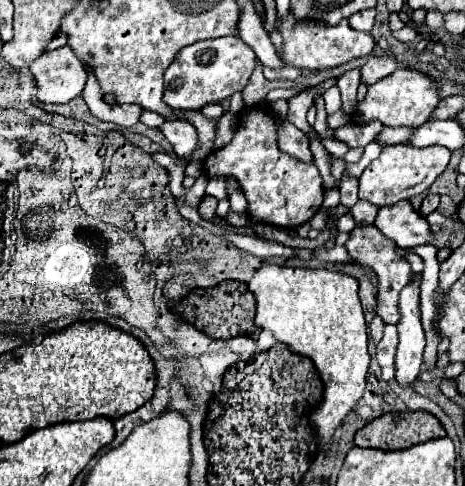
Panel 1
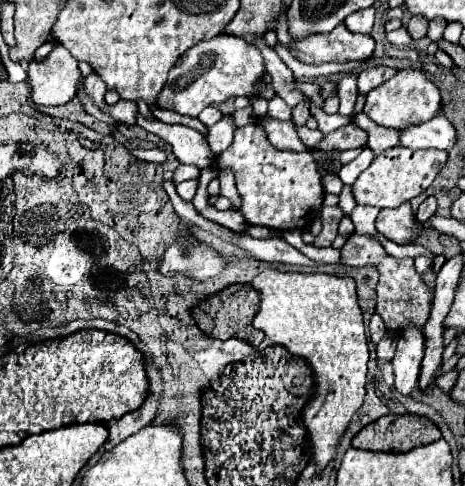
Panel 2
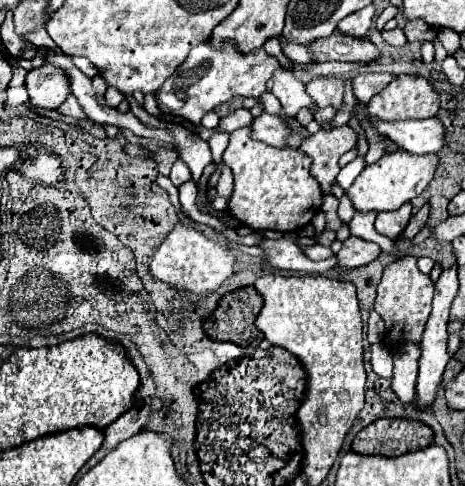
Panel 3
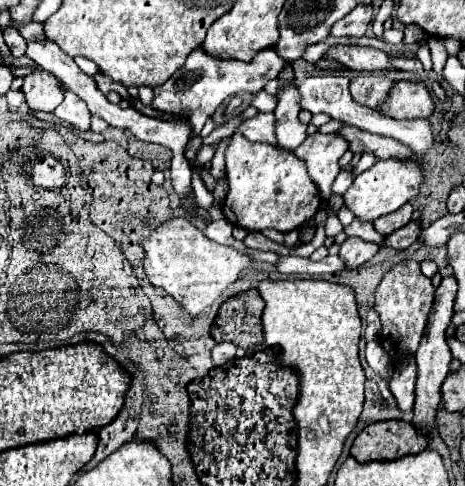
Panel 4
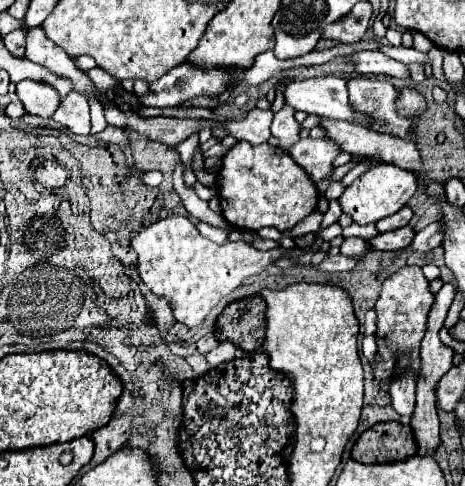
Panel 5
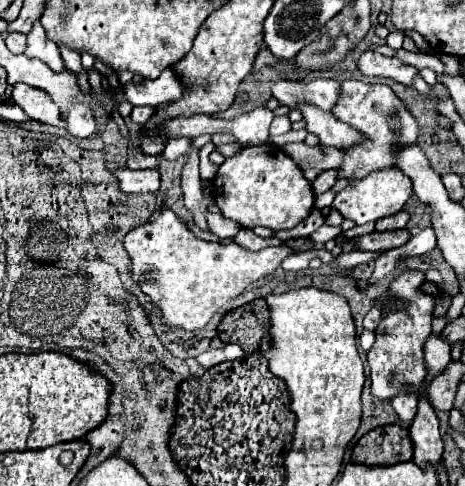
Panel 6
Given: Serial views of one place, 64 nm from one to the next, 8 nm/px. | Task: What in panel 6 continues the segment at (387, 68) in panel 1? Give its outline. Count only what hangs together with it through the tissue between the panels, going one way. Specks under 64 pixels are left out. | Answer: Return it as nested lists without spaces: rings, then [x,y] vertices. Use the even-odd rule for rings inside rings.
[[[360,80],[342,82],[342,98],[338,106],[332,110],[332,114],[366,136],[366,140],[360,146],[346,150],[344,162],[338,168],[340,178],[364,178],[374,170],[392,168],[392,150],[398,150],[406,144],[414,144],[418,138],[418,124],[414,116],[406,110],[404,102],[394,94],[394,90],[384,84],[366,84]]]

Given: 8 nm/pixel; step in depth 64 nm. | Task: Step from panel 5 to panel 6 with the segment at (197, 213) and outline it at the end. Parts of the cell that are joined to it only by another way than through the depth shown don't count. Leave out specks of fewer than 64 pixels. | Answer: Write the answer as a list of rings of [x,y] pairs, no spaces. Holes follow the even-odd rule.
[[[206,210],[206,220],[208,220],[208,228],[212,230],[212,234],[216,234],[220,240],[234,238],[238,234],[238,230],[240,230],[240,226],[236,222],[230,222],[224,216],[212,214],[208,210]]]

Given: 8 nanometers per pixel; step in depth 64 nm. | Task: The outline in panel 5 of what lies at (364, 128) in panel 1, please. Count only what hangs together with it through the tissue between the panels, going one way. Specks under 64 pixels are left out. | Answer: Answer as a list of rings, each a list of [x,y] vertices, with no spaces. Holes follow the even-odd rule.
[[[310,136],[300,140],[288,150],[288,154],[308,172],[314,184],[320,184],[326,178],[330,178],[334,170],[332,162],[340,152],[342,152],[340,146],[330,138],[310,138]]]

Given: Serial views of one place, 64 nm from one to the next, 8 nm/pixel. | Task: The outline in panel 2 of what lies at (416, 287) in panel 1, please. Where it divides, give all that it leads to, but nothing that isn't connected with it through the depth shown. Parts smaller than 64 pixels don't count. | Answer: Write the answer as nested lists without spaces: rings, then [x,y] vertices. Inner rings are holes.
[[[410,324],[400,332],[398,348],[392,358],[394,366],[394,386],[402,394],[410,394],[418,386],[420,364],[424,358],[424,334],[420,328]]]

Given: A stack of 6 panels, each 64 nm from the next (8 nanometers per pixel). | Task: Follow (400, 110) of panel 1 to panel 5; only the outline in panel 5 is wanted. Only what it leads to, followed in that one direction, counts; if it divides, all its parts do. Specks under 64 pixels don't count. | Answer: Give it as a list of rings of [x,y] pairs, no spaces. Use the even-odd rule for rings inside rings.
[[[400,88],[396,98],[396,110],[404,118],[416,118],[426,110],[426,98],[414,88]]]

